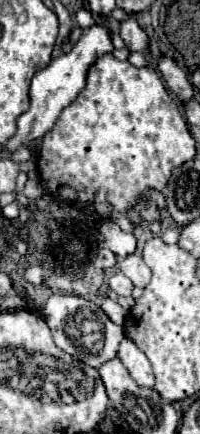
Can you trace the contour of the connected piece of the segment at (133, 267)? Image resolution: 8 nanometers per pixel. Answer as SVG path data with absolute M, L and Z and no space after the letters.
M127 255L121 263L119 263L119 269L121 269L121 273L125 273L129 279L131 279L131 283L133 285L137 285L137 287L145 287L149 281L151 281L151 271L149 271L149 267L145 265L145 261L143 261L143 257L139 257L139 255Z

